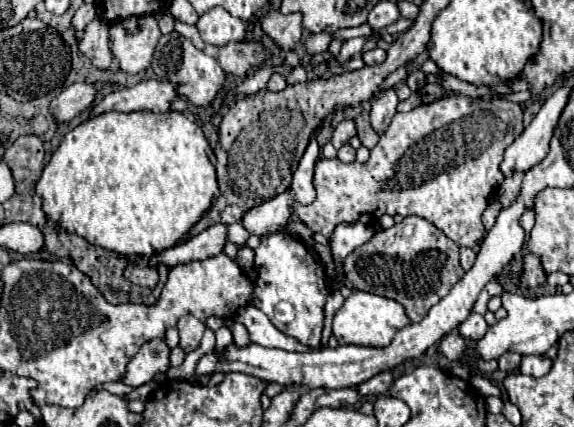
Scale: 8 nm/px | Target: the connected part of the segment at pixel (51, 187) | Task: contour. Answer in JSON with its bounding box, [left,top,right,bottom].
[36,111,220,257]

